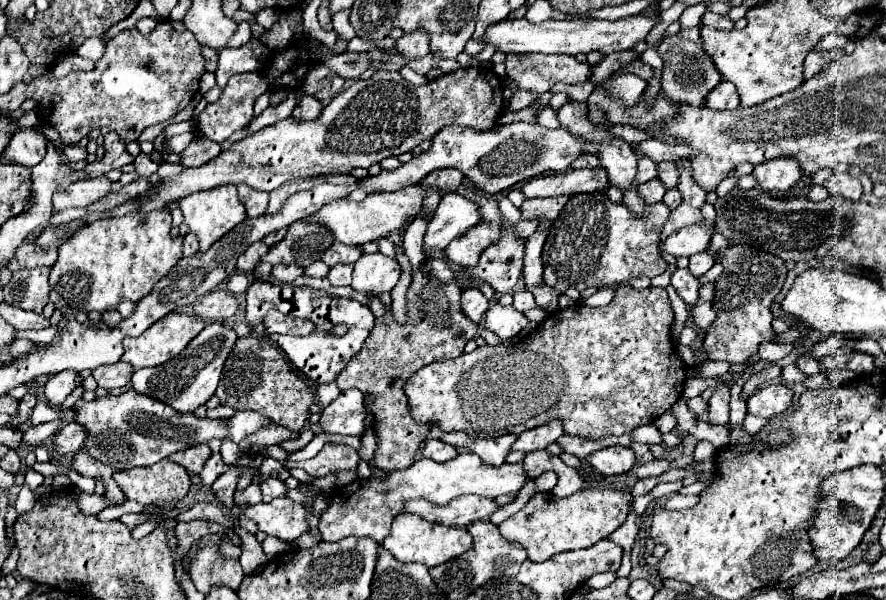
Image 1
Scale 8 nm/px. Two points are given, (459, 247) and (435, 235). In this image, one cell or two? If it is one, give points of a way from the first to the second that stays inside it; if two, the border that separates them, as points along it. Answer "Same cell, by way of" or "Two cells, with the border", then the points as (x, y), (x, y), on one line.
Two cells, with the border (444, 250), (446, 249), (446, 246), (448, 246), (448, 244), (452, 240), (454, 240), (454, 238), (459, 237)

